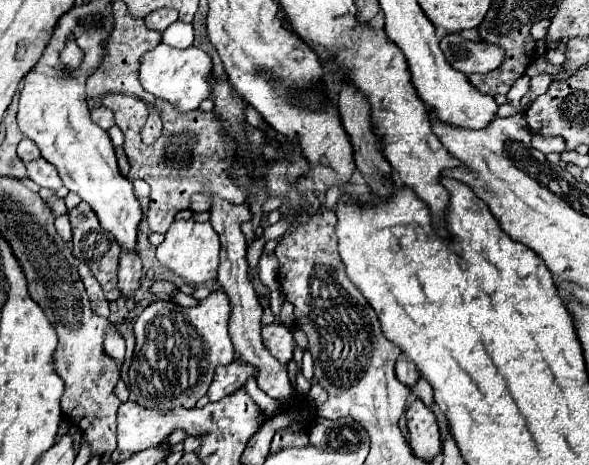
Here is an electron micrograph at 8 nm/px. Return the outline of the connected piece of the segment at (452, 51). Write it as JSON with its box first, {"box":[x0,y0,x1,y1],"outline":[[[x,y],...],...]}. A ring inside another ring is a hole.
{"box":[441,35,505,75],"outline":[[[445,35],[441,41],[441,49],[447,57],[447,63],[465,75],[491,73],[505,59],[505,51],[499,45],[491,45],[485,41],[473,43],[463,39],[461,35]]]}

